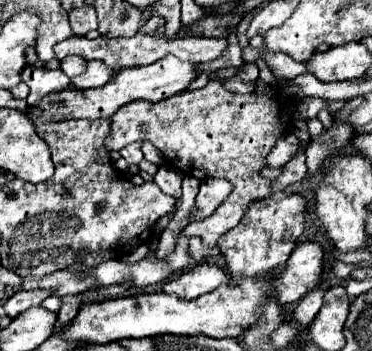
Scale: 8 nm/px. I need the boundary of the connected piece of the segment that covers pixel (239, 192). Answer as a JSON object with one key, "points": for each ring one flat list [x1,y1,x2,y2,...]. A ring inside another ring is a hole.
{"points":[[216,79,202,89,184,91,158,103,132,101,110,117,110,135,104,141,108,151,120,151,132,141,150,141,176,169,188,173,192,167,192,177,196,179,224,177,234,185,234,194,230,194,208,219,190,223,178,235,174,251,164,257,170,271,184,271,194,265,192,255,188,255,190,237,200,237,204,245,214,247,220,235,236,227,248,203,272,193,272,181,264,179,260,169,266,165,266,155,278,137,286,131,286,115,290,121,290,111,278,101,278,95,238,95,224,89,222,81]]}

